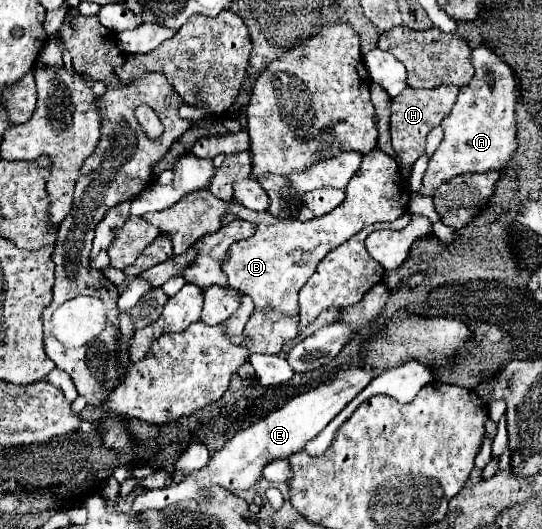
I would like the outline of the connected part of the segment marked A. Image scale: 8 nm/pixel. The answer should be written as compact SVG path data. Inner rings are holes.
M487 48L473 50L473 66L475 76L469 86L459 88L457 102L451 114L441 122L443 140L435 154L429 160L429 166L423 176L421 194L433 196L435 188L457 174L473 172L473 170L501 170L513 156L517 148L517 128L515 128L515 104L517 104L517 88L513 70L497 58L497 54Z

